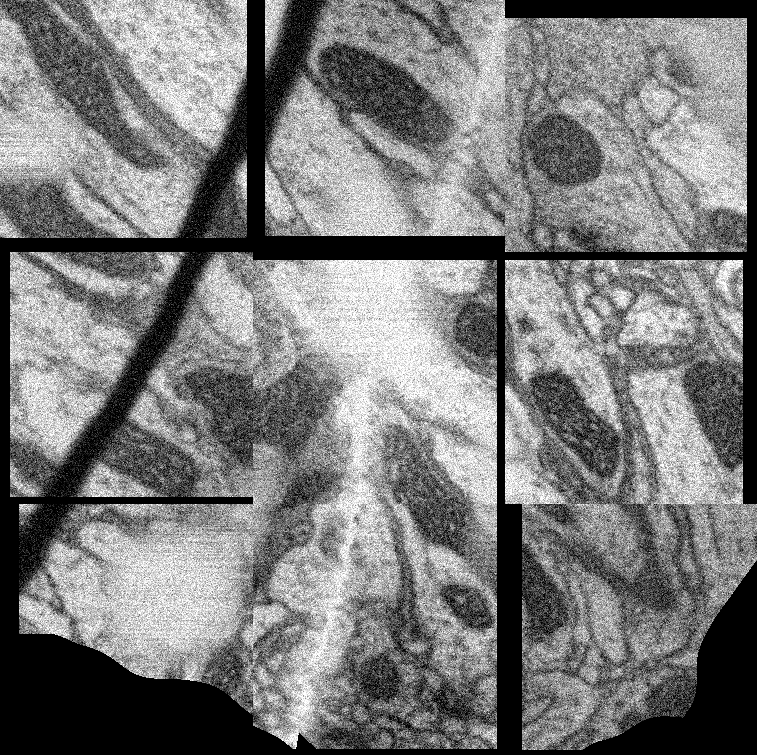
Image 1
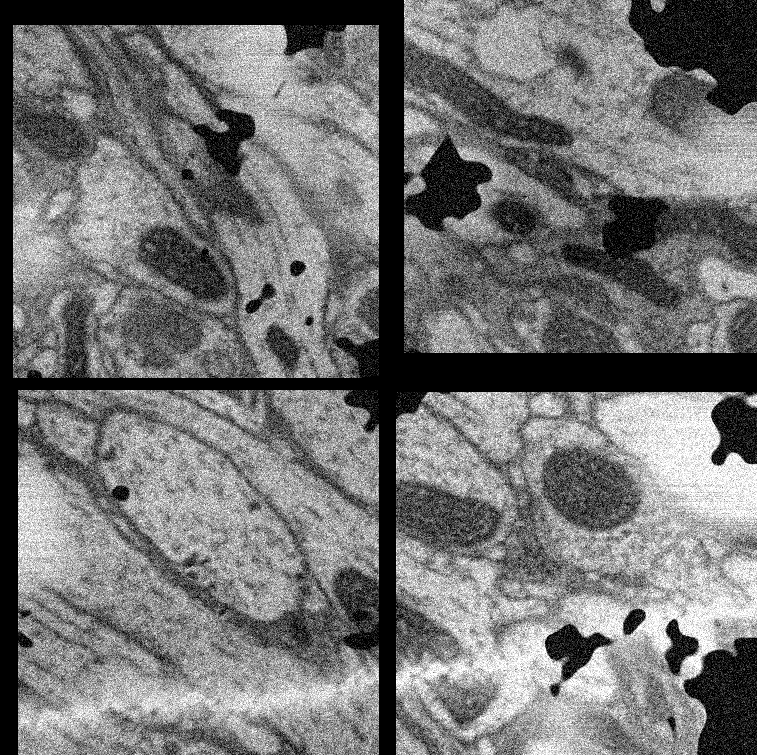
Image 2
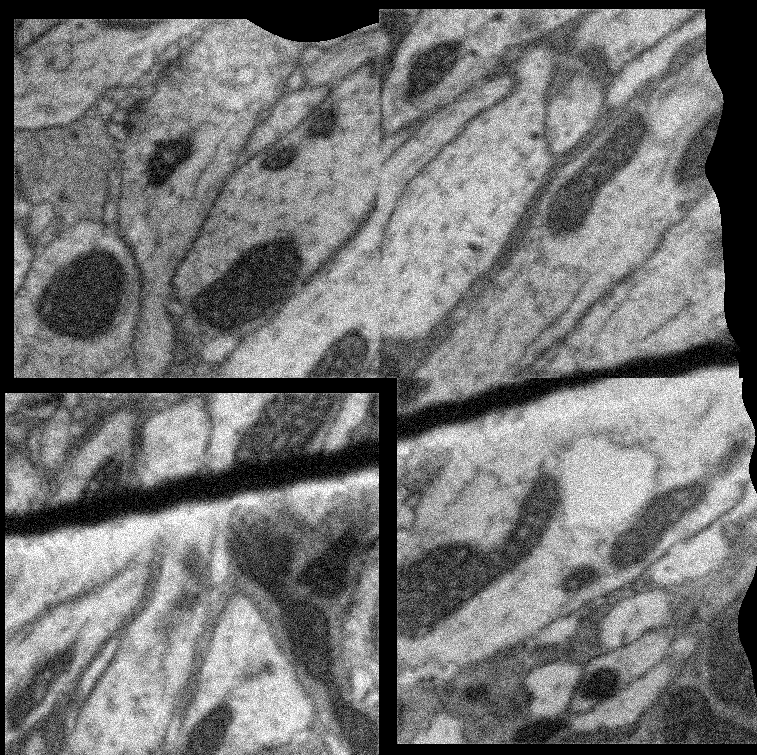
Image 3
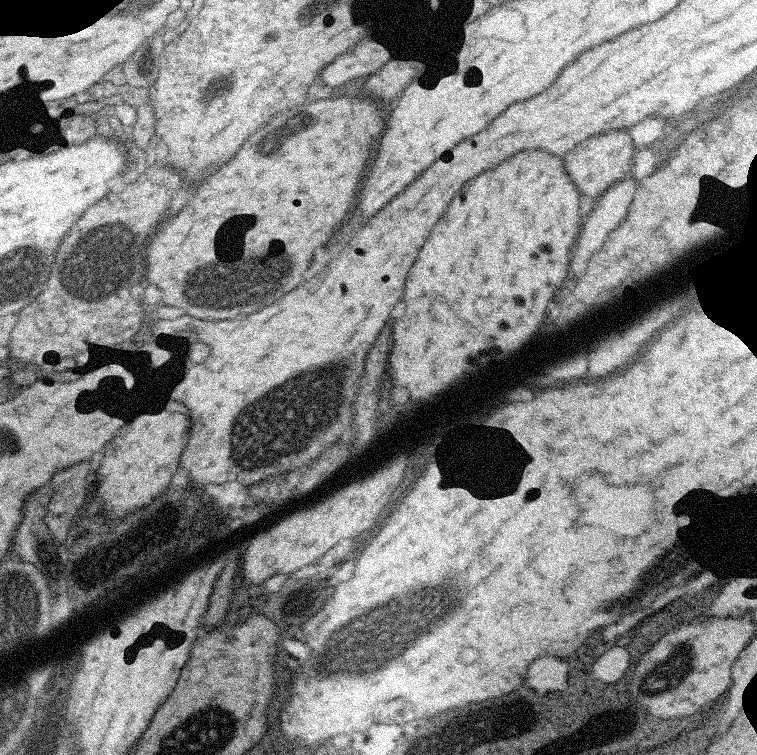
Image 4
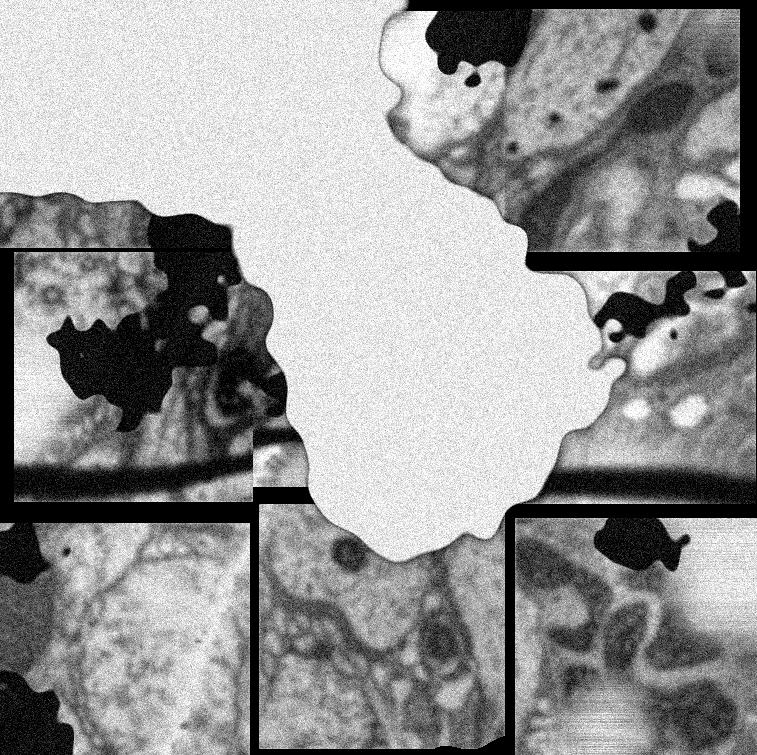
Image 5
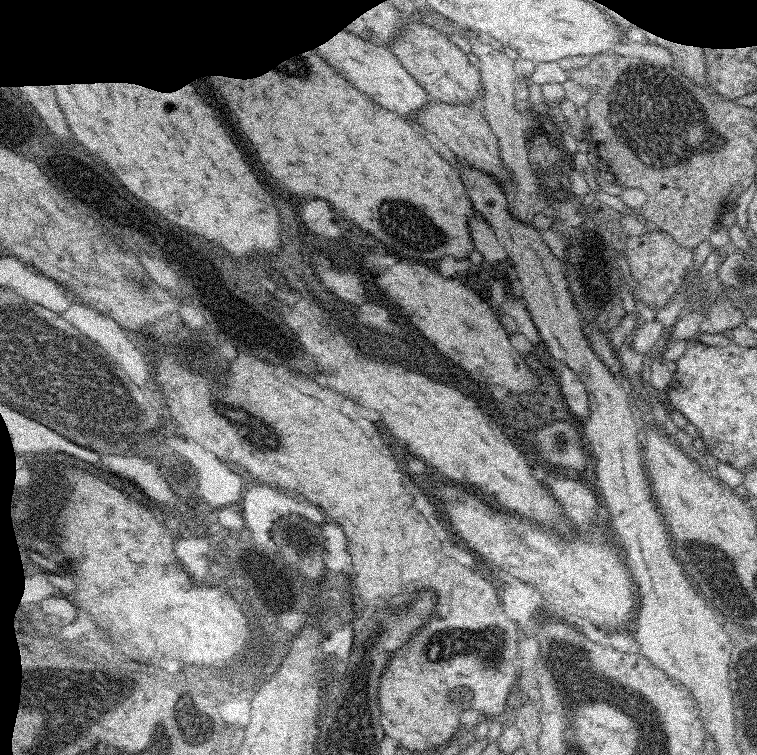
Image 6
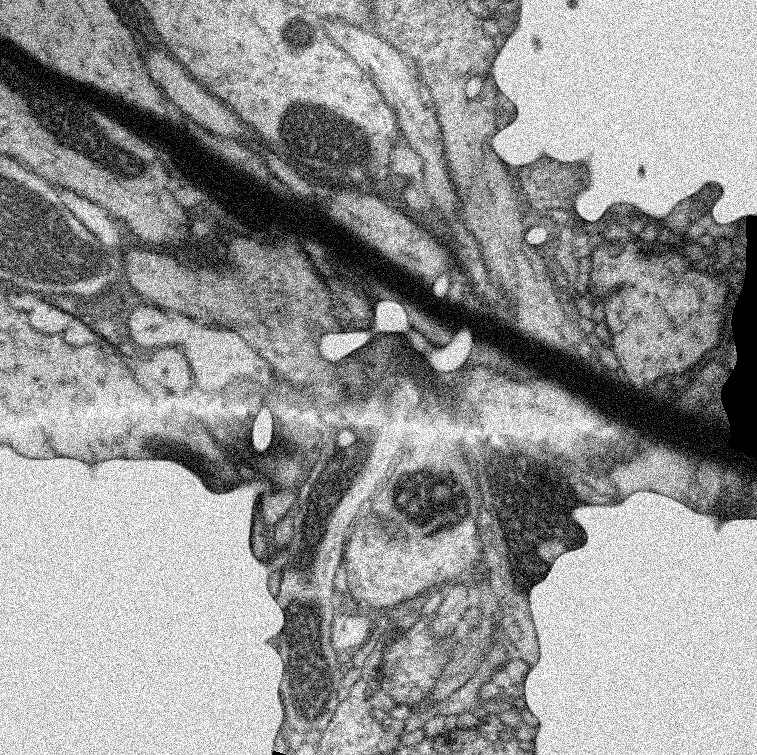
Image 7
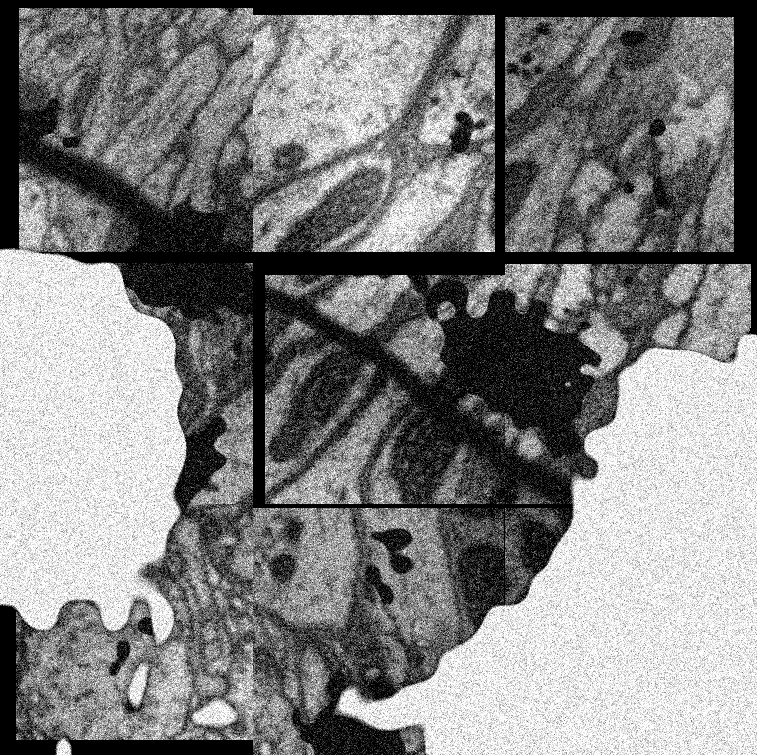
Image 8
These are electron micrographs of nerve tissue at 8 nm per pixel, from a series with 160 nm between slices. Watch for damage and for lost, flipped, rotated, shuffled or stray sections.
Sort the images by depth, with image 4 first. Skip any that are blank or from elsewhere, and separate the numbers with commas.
4, 2, 3, 1, 7, 6, 5, 8

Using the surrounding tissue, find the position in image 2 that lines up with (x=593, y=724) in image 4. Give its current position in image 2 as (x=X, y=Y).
(x=569, y=243)

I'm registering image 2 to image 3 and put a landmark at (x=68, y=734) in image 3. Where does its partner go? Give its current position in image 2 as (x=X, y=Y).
(x=290, y=209)

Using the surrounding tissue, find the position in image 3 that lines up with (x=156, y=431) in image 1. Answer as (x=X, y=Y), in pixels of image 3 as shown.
(x=455, y=531)

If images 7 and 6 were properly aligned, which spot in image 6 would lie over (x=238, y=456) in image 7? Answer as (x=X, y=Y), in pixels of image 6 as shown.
(x=283, y=611)

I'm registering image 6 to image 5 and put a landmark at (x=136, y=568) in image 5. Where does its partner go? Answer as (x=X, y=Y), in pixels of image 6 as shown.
(x=651, y=656)

